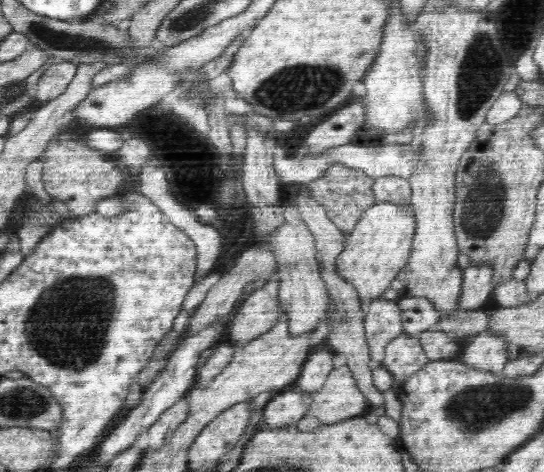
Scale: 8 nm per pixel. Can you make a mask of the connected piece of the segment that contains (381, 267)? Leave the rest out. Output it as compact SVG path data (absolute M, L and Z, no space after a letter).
M374 202L362 214L360 220L355 224L352 232L346 236L344 250L338 255L335 262L336 272L348 282L351 282L358 291L359 299L378 299L390 288L391 282L396 278L398 272L407 265L415 231L414 209L412 206L402 207L396 202Z

